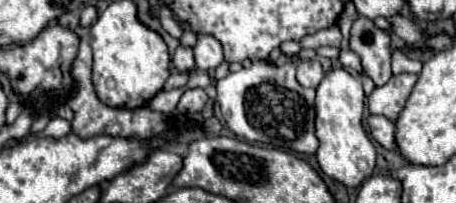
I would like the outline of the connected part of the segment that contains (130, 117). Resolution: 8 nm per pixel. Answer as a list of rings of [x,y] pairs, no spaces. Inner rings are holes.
[[[84,28],[80,32],[76,32],[80,38],[80,46],[78,49],[78,58],[72,66],[72,76],[76,80],[78,92],[68,100],[68,106],[74,110],[74,120],[72,120],[72,132],[78,134],[80,138],[92,138],[98,134],[110,134],[110,136],[138,136],[138,138],[148,138],[152,134],[162,134],[170,128],[172,116],[166,116],[162,112],[154,112],[150,108],[136,108],[136,110],[128,110],[128,108],[112,108],[106,106],[104,102],[100,102],[100,98],[94,92],[94,86],[90,84],[90,76],[92,76],[92,50],[90,50],[90,28]]]

